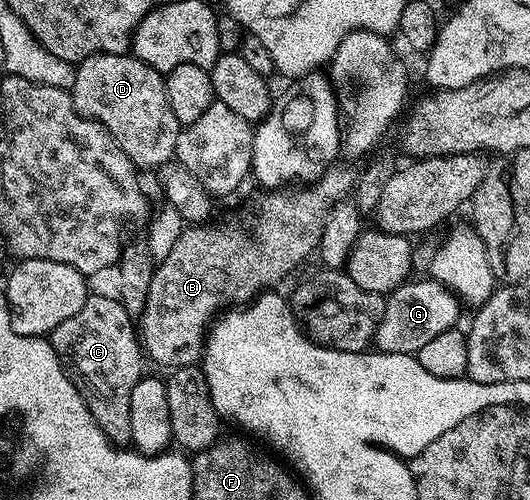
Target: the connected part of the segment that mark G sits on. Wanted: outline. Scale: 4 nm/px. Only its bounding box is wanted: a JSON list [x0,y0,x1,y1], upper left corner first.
[375,278,462,355]

